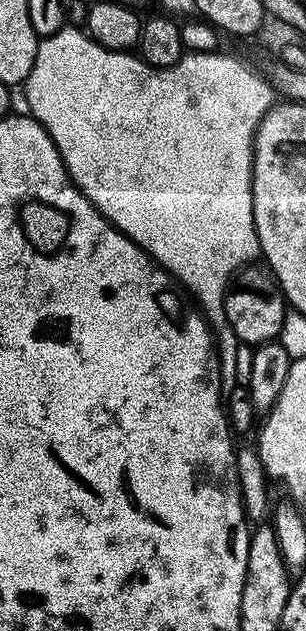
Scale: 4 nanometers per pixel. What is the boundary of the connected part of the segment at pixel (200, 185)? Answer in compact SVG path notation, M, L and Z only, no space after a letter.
M65 27L54 35L43 38L37 44L36 62L30 75L24 80L22 92L24 92L25 99L28 100L27 112L35 117L37 123L48 132L50 139L54 139L54 147L58 147L62 155L68 177L79 187L82 195L86 195L86 199L94 203L96 210L115 229L125 233L134 243L138 243L142 251L149 253L153 261L158 262L173 279L181 286L184 284L193 293L191 296L195 304L207 317L209 325L215 327L214 340L218 346L220 359L220 384L228 387L237 380L236 349L238 350L238 342L224 314L224 295L230 288L230 282L235 278L236 270L255 262L261 256L260 240L254 227L254 211L252 210L252 142L256 140L256 128L260 125L261 119L267 115L274 104L274 98L272 98L274 89L263 72L256 70L255 73L242 58L235 57L232 53L220 52L185 52L180 60L170 67L156 69L131 52L119 53L113 49L107 49L92 40L87 32L80 30L79 33L76 29Z

